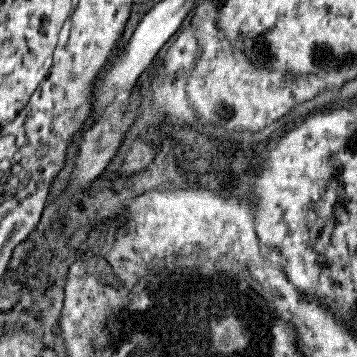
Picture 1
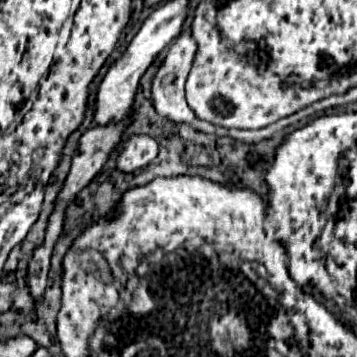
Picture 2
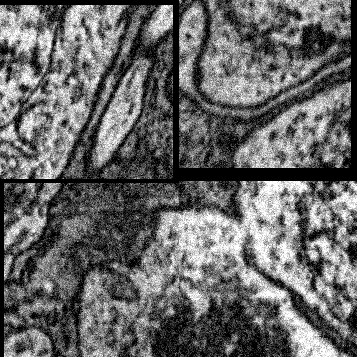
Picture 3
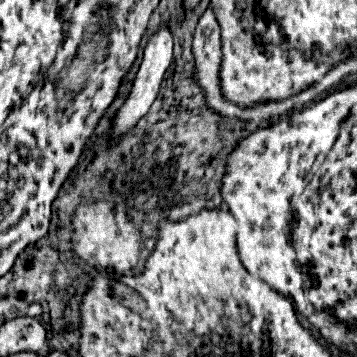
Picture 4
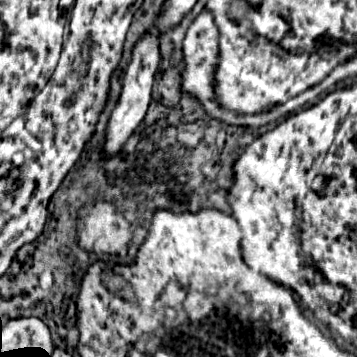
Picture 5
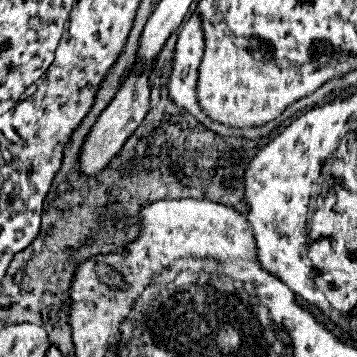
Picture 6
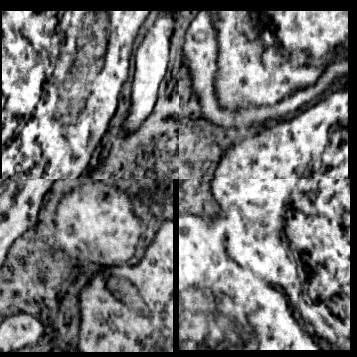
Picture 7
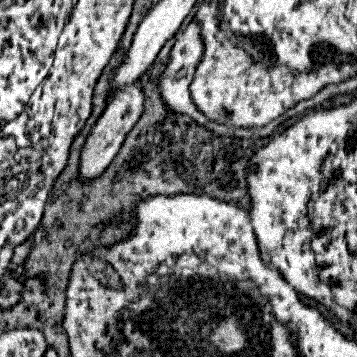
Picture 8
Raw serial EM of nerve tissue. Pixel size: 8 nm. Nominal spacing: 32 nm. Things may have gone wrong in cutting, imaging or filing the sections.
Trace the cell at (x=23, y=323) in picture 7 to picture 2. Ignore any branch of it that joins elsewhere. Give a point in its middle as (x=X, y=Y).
(x=17, y=351)

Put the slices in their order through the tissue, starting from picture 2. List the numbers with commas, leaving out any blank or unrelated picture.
2, 1, 8, 6, 3, 5, 4, 7

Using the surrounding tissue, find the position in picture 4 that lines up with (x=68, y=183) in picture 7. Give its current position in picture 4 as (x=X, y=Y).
(x=74, y=192)

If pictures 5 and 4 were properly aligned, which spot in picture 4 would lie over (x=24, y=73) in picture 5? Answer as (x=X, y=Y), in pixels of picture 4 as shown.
(x=17, y=69)

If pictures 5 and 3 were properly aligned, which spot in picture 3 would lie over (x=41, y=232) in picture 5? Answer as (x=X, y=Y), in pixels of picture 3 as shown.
(x=43, y=236)

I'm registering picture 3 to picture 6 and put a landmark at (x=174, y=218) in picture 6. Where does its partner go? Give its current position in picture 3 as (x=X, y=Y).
(x=177, y=222)

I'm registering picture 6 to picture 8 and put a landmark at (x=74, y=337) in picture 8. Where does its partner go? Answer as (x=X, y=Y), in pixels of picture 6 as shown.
(x=75, y=333)

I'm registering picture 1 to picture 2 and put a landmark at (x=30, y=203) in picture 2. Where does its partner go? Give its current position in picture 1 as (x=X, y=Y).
(x=31, y=202)

